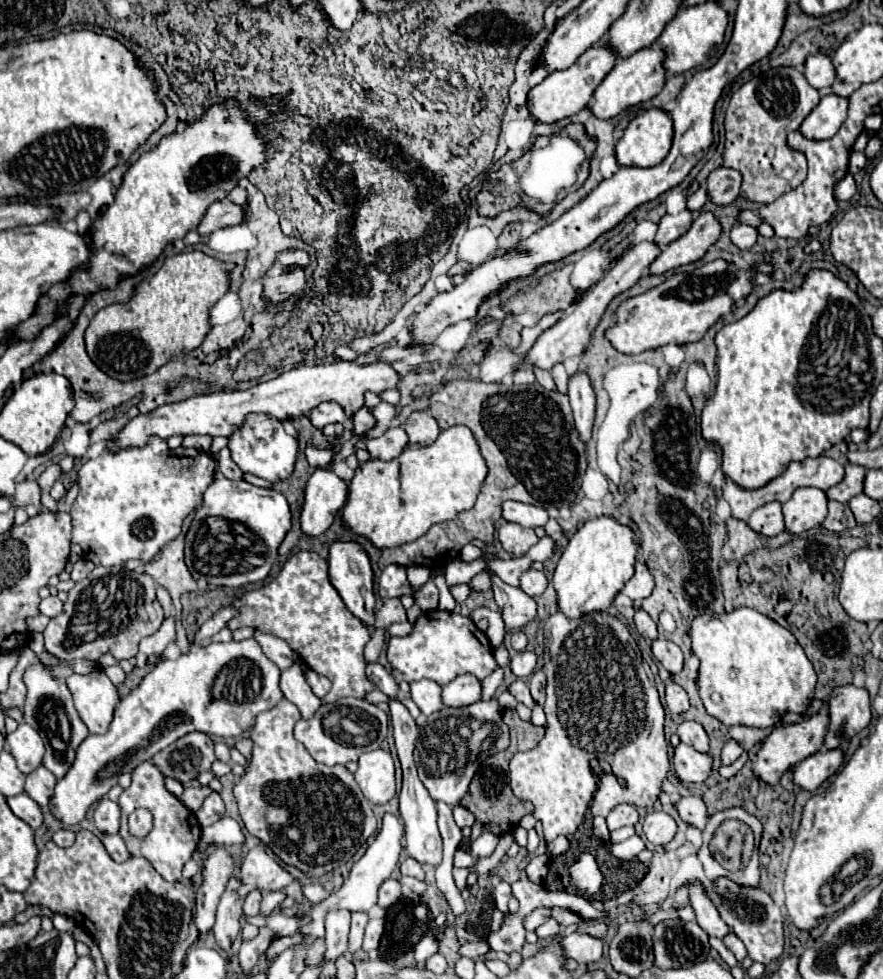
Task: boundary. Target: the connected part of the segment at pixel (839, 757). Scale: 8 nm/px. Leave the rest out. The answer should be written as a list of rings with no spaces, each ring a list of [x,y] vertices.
[[[824,749],[818,751],[804,761],[800,761],[794,769],[794,783],[806,791],[816,791],[830,775],[836,773],[836,769],[844,761],[842,749]]]

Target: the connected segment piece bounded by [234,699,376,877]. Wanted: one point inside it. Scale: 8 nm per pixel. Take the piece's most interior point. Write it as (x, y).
(314, 817)

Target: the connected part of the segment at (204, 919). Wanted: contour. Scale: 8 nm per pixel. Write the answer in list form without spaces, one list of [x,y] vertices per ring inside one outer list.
[[[216,847],[204,861],[204,879],[196,893],[196,911],[194,911],[194,921],[198,927],[196,943],[206,941],[210,929],[214,927],[218,899],[226,889],[226,879],[230,879],[230,875],[234,875],[234,861],[230,859],[224,847]]]

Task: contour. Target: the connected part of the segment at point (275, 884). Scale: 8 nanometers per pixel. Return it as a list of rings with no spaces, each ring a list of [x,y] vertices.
[[[266,845],[250,849],[242,861],[238,877],[242,879],[242,897],[246,897],[252,889],[280,891],[294,881],[294,877],[268,853]]]

